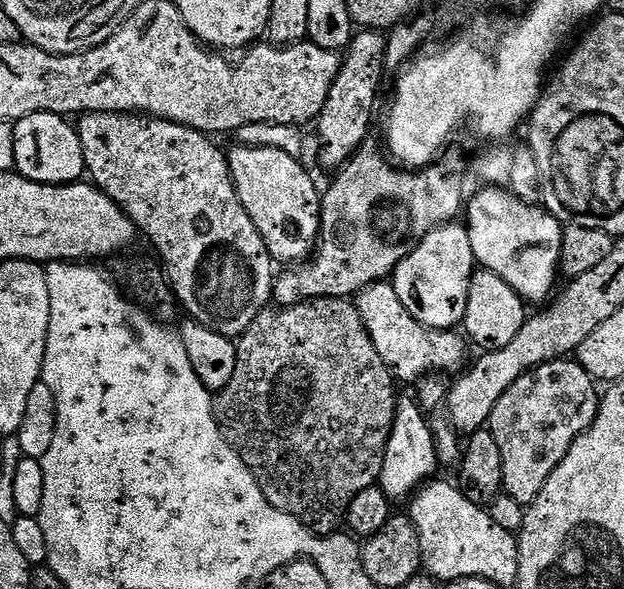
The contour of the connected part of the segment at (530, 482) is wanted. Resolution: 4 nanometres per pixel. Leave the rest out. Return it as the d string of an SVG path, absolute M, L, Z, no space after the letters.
M562 360L527 371L499 396L487 428L495 436L495 444L499 444L499 456L503 456L501 485L511 500L528 508L539 496L543 484L547 484L547 476L559 468L571 444L591 428L599 401L596 388L595 379L580 362Z

